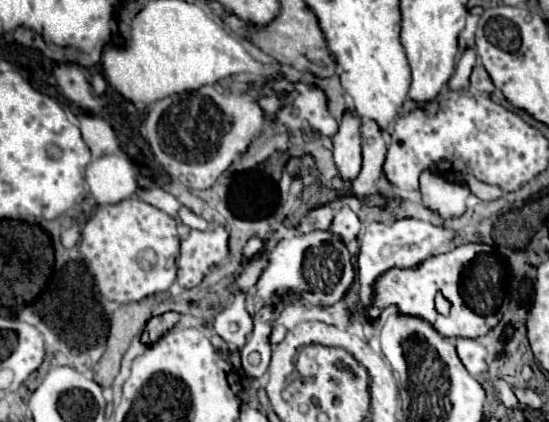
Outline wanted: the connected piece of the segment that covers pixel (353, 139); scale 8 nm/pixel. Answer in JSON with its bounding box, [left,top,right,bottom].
[334,110,362,180]

